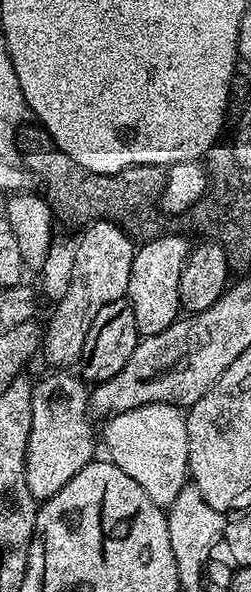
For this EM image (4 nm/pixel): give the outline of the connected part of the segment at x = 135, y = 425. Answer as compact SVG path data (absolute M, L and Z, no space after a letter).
M143 404L134 410L120 412L117 416L107 417L102 444L108 447L107 459L112 461L118 470L130 474L146 494L150 494L151 501L156 505L167 508L185 485L189 483L188 475L188 435L186 434L186 416L174 404Z

